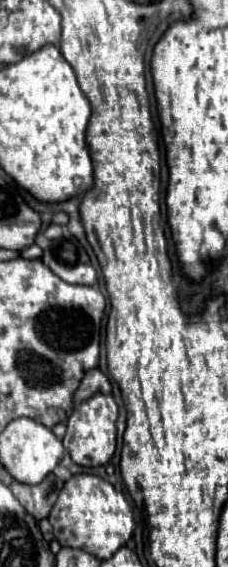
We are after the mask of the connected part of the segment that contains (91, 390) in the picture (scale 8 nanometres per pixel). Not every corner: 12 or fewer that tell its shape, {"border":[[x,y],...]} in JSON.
{"border":[[98,368],[84,374],[74,400],[110,394],[110,380]]}

